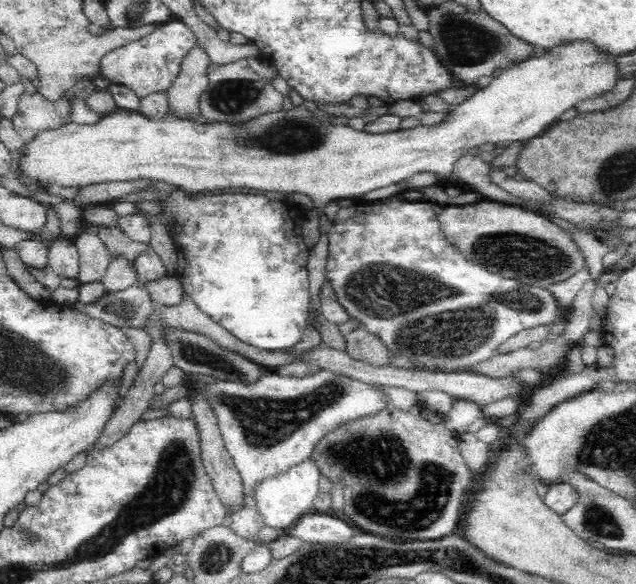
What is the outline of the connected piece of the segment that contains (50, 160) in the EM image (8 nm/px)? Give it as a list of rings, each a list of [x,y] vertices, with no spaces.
[[[563,40],[553,47],[542,50],[541,53],[535,53],[535,55],[527,56],[525,59],[512,64],[505,68],[498,76],[494,76],[494,79],[487,85],[487,87],[480,89],[477,93],[474,93],[467,101],[463,101],[458,106],[452,108],[447,114],[445,119],[435,126],[417,126],[408,130],[399,129],[392,132],[367,132],[364,129],[354,128],[350,124],[341,124],[341,122],[335,122],[328,117],[317,117],[315,113],[311,113],[309,109],[305,109],[303,106],[294,107],[285,111],[285,109],[279,108],[273,111],[263,113],[263,115],[257,115],[245,123],[219,123],[219,121],[213,121],[213,123],[200,123],[194,119],[189,118],[166,118],[163,120],[149,118],[145,116],[141,110],[131,111],[131,109],[121,109],[117,107],[115,111],[103,115],[92,124],[85,123],[65,123],[61,124],[55,129],[48,129],[47,131],[40,131],[25,147],[23,147],[23,157],[21,157],[21,170],[25,174],[29,174],[31,178],[37,178],[39,180],[39,187],[45,187],[45,185],[51,185],[55,183],[60,187],[78,187],[81,188],[84,185],[91,185],[92,183],[103,183],[108,181],[131,181],[139,179],[149,179],[154,181],[165,181],[181,188],[185,188],[187,191],[193,193],[199,192],[214,192],[215,189],[223,189],[226,187],[247,187],[249,189],[263,189],[263,191],[277,191],[290,195],[292,193],[304,193],[309,195],[313,200],[314,208],[311,211],[307,211],[305,215],[305,223],[303,223],[303,240],[305,245],[312,249],[312,246],[317,245],[321,231],[318,230],[319,215],[323,211],[323,207],[329,201],[338,200],[341,198],[352,198],[357,199],[369,191],[375,191],[381,187],[385,187],[391,184],[399,183],[399,181],[405,181],[409,179],[413,174],[417,172],[433,172],[438,175],[438,178],[452,179],[452,171],[454,169],[454,161],[457,161],[458,157],[461,157],[464,153],[472,152],[472,149],[479,147],[485,143],[497,144],[502,141],[525,141],[532,137],[537,137],[543,133],[551,124],[553,124],[558,117],[565,113],[567,109],[575,108],[575,105],[585,101],[585,99],[593,99],[593,97],[601,97],[605,93],[613,90],[615,85],[620,81],[619,77],[619,64],[617,64],[617,55],[609,54],[607,50],[603,50],[601,46],[597,46],[597,42],[593,40]]]

